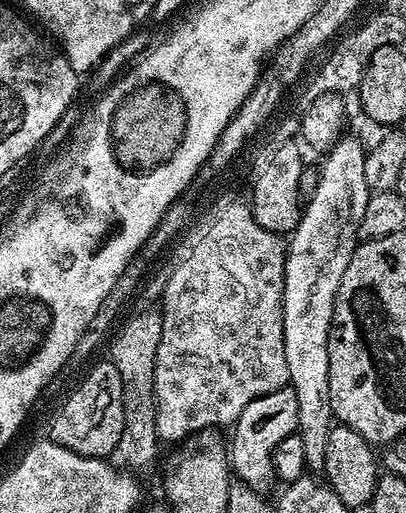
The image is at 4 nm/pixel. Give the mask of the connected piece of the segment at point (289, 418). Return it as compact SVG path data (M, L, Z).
M291 387L271 391L243 407L232 426L233 446L227 449L227 457L231 462L232 472L240 484L251 487L256 493L268 494L269 484L274 484L273 452L287 435L298 432L299 399L295 399L295 391Z

